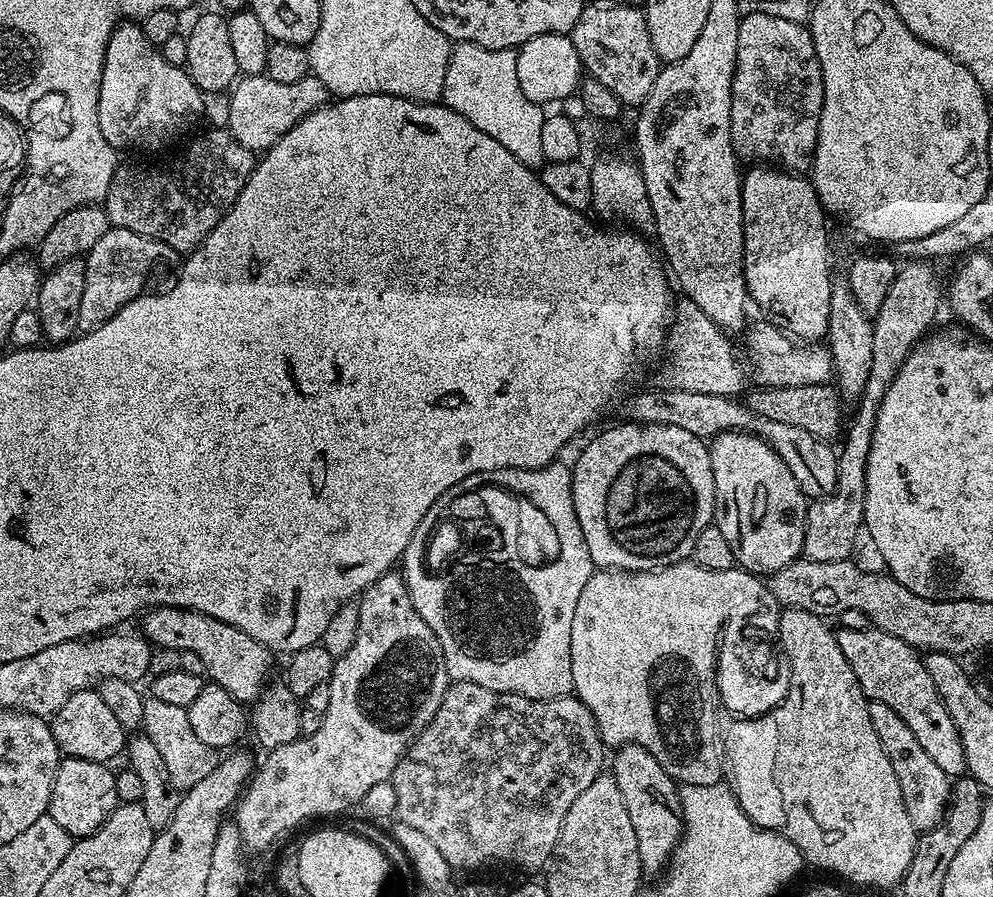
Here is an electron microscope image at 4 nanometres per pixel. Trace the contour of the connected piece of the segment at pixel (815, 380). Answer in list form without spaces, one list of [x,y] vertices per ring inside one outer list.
[[[760,318],[757,324],[749,323],[748,356],[761,376],[763,387],[781,388],[782,386],[814,386],[827,384],[833,379],[832,351],[824,342],[797,342],[783,328],[776,327],[771,320]]]

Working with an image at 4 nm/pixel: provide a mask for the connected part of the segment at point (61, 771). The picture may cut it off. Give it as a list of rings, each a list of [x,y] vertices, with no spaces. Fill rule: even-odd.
[[[64,756],[60,765],[57,766],[47,815],[52,816],[54,822],[58,822],[58,826],[62,826],[62,830],[66,830],[66,834],[70,834],[73,838],[89,836],[97,832],[102,826],[102,822],[106,822],[108,815],[116,808],[119,801],[118,791],[115,789],[116,772],[108,768],[111,767],[107,763],[77,756]]]

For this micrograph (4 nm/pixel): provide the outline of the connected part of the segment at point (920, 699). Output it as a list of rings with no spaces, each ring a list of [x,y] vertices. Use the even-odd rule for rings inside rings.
[[[875,626],[866,630],[840,628],[836,632],[836,641],[842,654],[846,654],[846,662],[850,662],[864,695],[869,700],[886,702],[886,706],[890,706],[890,710],[894,710],[894,714],[910,726],[914,738],[918,738],[918,746],[930,754],[931,760],[949,778],[965,775],[968,767],[966,754],[962,750],[962,738],[954,726],[954,718],[950,718],[950,710],[946,710],[926,670],[921,653],[902,642],[902,638],[894,638],[894,634],[886,634]]]

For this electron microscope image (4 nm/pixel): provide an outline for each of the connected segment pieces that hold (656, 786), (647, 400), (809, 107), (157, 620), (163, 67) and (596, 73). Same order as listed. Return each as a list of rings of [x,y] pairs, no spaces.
[[[622,744],[615,749],[616,757],[610,760],[610,775],[618,782],[626,814],[634,825],[634,838],[638,838],[640,867],[645,873],[659,873],[667,865],[677,842],[684,831],[684,818],[680,811],[680,788],[663,766],[637,744]]]
[[[659,387],[636,392],[633,396],[625,395],[624,405],[620,408],[624,416],[621,417],[634,424],[678,426],[682,430],[690,430],[690,434],[705,442],[711,441],[721,432],[750,432],[768,441],[769,446],[778,454],[778,458],[786,462],[790,474],[794,474],[794,482],[798,482],[805,496],[819,498],[831,496],[836,491],[841,467],[838,463],[837,449],[832,449],[833,445],[829,441],[820,440],[814,434],[802,430],[802,426],[790,426],[787,422],[770,422],[770,418],[754,414],[748,409],[747,403],[731,396],[698,394],[694,390]]]
[[[753,10],[745,15],[738,30],[738,54],[732,79],[732,149],[741,161],[767,162],[797,174],[812,167],[812,156],[818,142],[818,126],[824,101],[822,70],[814,50],[811,31],[803,23],[771,16],[769,12]]]
[[[153,606],[143,613],[143,620],[142,631],[153,645],[160,647],[161,644],[164,648],[192,648],[193,654],[205,668],[203,671],[207,679],[230,690],[236,700],[255,701],[265,687],[274,656],[269,648],[262,646],[262,642],[250,638],[250,634],[218,618],[196,612],[193,608]]]
[[[139,23],[117,24],[108,39],[98,90],[98,126],[102,126],[102,138],[112,148],[149,148],[156,152],[166,147],[203,114],[204,100],[205,93],[187,71],[166,62],[161,49],[146,38]]]
[[[585,3],[570,35],[587,75],[598,78],[602,86],[614,90],[621,105],[639,106],[644,103],[658,78],[662,61],[654,50],[654,42],[650,42],[650,30],[643,7],[636,5],[635,8],[632,4]]]

